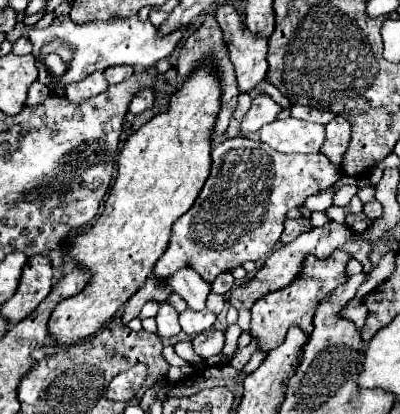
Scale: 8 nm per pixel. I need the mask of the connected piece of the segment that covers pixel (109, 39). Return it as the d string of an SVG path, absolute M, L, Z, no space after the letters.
M57 16L51 26L37 30L27 28L23 36L33 44L33 56L37 58L39 80L55 92L63 88L67 82L79 82L95 70L105 70L107 66L115 64L129 64L149 68L155 66L159 60L171 56L185 34L187 26L177 28L169 34L159 34L159 28L151 24L151 20L139 20L139 16L119 18L113 16L109 20L97 20L87 24L75 24L69 16Z

